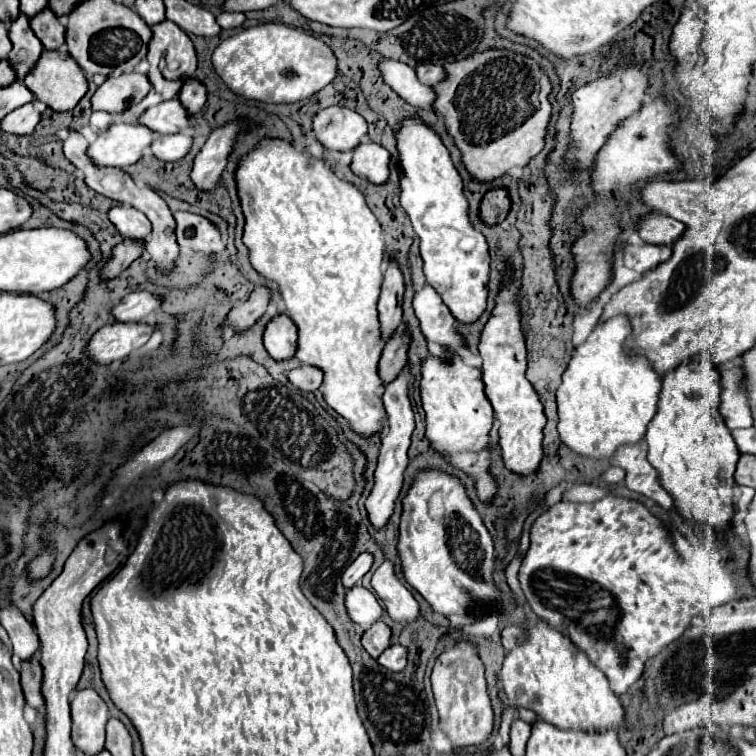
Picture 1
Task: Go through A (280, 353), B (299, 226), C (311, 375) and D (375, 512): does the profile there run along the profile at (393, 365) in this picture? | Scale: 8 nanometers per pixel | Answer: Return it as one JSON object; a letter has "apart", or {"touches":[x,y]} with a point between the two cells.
{"A":"apart","B":{"touches":[377,365]},"C":"apart","D":{"touches":[393,380]}}

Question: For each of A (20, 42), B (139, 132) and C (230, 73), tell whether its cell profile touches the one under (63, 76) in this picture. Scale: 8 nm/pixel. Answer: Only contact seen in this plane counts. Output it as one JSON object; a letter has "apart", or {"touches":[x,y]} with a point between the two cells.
{"A":{"touches":[35,65]},"B":"apart","C":"apart"}

